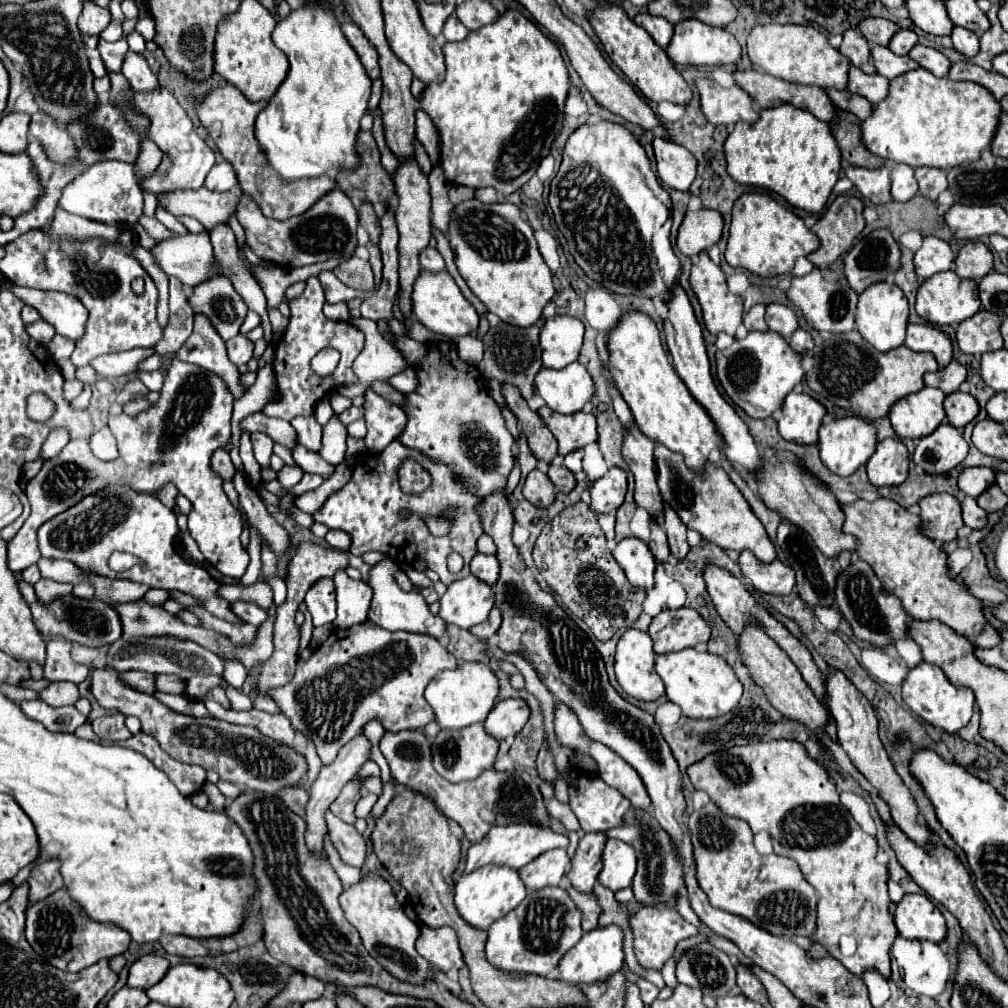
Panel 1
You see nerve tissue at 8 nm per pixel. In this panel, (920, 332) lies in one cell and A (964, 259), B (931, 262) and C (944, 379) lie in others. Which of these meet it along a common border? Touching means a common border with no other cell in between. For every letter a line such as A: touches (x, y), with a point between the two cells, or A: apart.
A: apart
B: apart
C: touches (946, 364)

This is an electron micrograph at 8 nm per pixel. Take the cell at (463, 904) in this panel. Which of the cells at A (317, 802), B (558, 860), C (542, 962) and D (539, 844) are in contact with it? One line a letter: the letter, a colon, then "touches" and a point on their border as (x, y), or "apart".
A: apart
B: touches (522, 880)
C: touches (508, 912)
D: touches (492, 863)

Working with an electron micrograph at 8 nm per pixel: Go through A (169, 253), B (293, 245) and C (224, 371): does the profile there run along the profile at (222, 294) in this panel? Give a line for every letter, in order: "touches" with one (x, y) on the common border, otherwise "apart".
A: touches (203, 280)
B: apart
C: touches (211, 325)

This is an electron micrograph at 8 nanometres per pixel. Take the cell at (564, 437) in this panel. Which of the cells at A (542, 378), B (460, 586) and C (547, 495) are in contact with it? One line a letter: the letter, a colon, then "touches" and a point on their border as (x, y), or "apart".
A: touches (562, 412)
B: apart
C: apart

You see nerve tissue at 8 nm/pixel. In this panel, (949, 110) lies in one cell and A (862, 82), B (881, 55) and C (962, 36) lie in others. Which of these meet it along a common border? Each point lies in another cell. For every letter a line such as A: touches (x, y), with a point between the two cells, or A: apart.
A: touches (887, 94)
B: touches (904, 72)
C: apart

